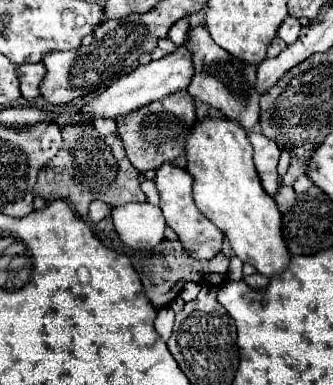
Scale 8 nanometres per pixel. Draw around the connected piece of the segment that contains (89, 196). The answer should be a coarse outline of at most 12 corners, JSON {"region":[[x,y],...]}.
{"region":[[65,126],[33,194],[81,218],[93,200],[145,202],[119,136]]}

